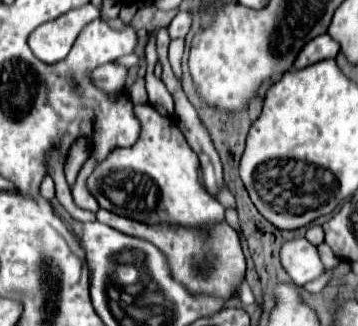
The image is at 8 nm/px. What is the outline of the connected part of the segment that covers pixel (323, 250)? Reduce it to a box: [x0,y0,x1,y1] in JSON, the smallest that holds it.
[318,242,340,269]

